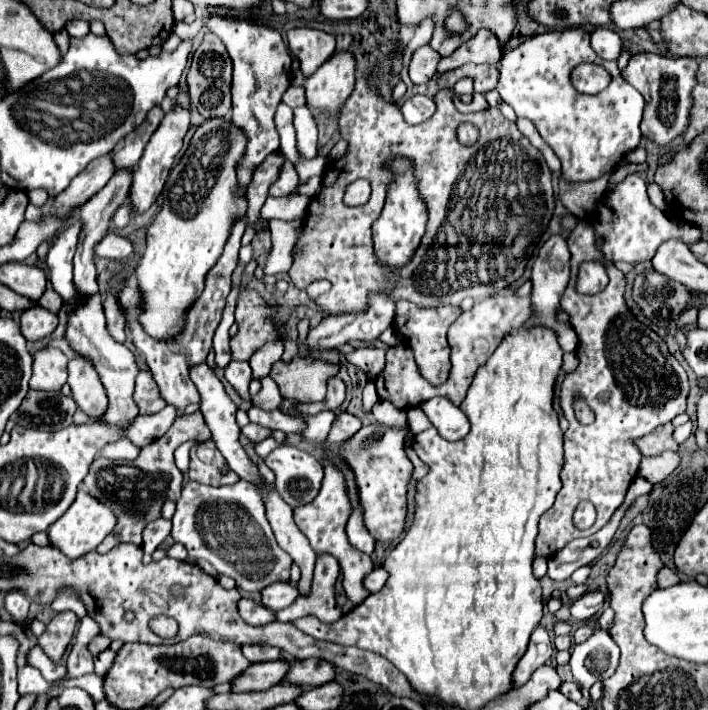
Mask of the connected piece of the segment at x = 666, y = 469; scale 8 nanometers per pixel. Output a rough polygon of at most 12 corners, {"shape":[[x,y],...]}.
{"shape":[[676,452],[642,458],[638,476],[660,484],[676,470]]}

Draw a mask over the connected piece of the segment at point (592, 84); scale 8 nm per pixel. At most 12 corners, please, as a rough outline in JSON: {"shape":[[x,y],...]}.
{"shape":[[582,63],[572,70],[572,86],[596,94],[611,81],[600,65]]}

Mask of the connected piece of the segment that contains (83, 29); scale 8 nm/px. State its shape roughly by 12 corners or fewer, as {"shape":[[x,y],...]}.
{"shape":[[84,20],[68,22],[70,36],[82,38],[90,32]]}

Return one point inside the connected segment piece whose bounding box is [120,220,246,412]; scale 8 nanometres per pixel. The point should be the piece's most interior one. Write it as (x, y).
(170, 362)

